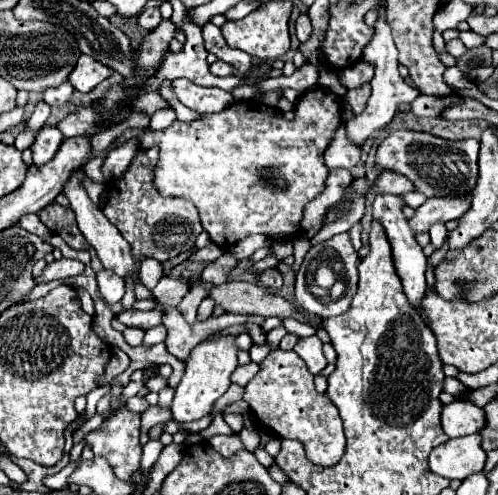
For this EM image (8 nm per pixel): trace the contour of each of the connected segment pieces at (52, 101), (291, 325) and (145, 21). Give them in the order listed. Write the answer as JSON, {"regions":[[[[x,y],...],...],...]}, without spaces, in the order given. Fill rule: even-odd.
{"regions":[[[[69,82],[57,86],[57,88],[49,88],[43,92],[43,102],[47,102],[49,106],[65,106],[69,102],[73,94],[73,86]]],[[[288,318],[285,319],[282,324],[286,328],[287,332],[295,334],[297,336],[301,337],[308,337],[308,336],[313,336],[316,334],[316,329],[314,327],[310,327],[305,324],[301,323],[293,318]]],[[[147,6],[139,16],[137,16],[137,24],[145,30],[155,30],[161,22],[161,16],[159,16],[159,8],[157,6]]]]}

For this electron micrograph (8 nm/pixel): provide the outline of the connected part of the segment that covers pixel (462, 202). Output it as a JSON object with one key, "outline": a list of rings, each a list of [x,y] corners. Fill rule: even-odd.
{"outline":[[[455,196],[455,198],[429,198],[423,206],[417,208],[415,218],[411,218],[411,228],[415,232],[427,232],[431,224],[449,222],[461,218],[471,208],[471,196]]]}

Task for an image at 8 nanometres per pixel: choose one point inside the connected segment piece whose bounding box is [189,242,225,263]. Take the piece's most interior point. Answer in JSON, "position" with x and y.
{"position":[211,252]}

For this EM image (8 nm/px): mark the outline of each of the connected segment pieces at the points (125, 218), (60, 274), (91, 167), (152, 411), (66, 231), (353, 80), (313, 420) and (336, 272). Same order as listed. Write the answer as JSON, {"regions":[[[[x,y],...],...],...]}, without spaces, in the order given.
{"regions":[[[[157,146],[137,152],[127,172],[121,178],[111,178],[107,182],[103,200],[103,214],[109,218],[109,222],[113,222],[119,228],[123,238],[131,244],[131,254],[137,266],[141,264],[143,258],[155,258],[165,262],[185,250],[191,250],[195,246],[199,232],[203,230],[193,202],[173,196],[165,198],[157,192],[153,184],[153,170],[157,162]]],[[[61,258],[55,260],[51,264],[45,266],[45,270],[41,272],[41,276],[35,278],[35,284],[43,284],[43,282],[51,282],[51,280],[63,280],[69,276],[77,276],[81,274],[85,268],[85,264],[81,264],[79,260],[69,260],[69,258]]],[[[98,156],[90,160],[83,168],[86,175],[95,182],[105,183],[105,179],[101,172],[101,166],[106,156]]],[[[149,406],[141,416],[141,432],[147,432],[151,426],[159,422],[169,422],[169,420],[171,420],[171,410],[161,406]]],[[[51,204],[49,208],[41,210],[37,214],[41,218],[41,222],[53,230],[55,234],[61,234],[61,238],[75,250],[81,250],[85,248],[85,240],[77,228],[77,222],[75,222],[75,214],[71,212],[71,208],[63,208],[59,204]]],[[[357,62],[341,72],[341,84],[351,90],[351,88],[361,88],[363,84],[371,82],[373,78],[373,66],[369,62]]],[[[273,350],[261,364],[259,372],[245,386],[243,400],[249,404],[253,420],[259,430],[277,434],[279,438],[299,440],[307,458],[319,466],[335,466],[345,454],[343,422],[337,408],[327,394],[319,394],[313,384],[313,374],[307,370],[305,360],[289,350]]],[[[347,232],[337,234],[331,240],[325,240],[317,246],[311,246],[295,280],[295,298],[299,306],[307,314],[319,316],[319,318],[345,314],[357,292],[357,282],[359,282],[357,266],[359,266],[359,256]]]]}

